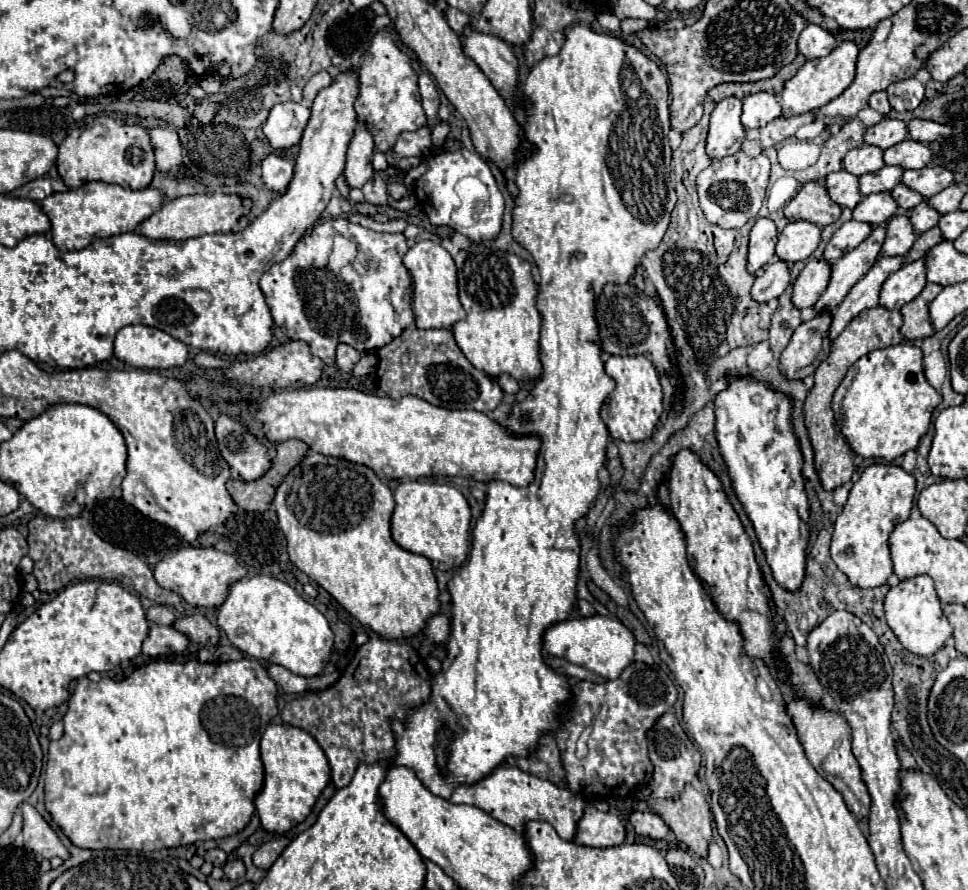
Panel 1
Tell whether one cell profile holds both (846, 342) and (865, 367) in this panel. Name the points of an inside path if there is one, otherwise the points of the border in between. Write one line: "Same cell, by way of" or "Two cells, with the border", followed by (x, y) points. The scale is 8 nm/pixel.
Two cells, with the border (835, 393), (854, 362), (857, 362), (862, 356), (874, 350), (882, 349), (883, 347), (887, 348), (892, 345)

